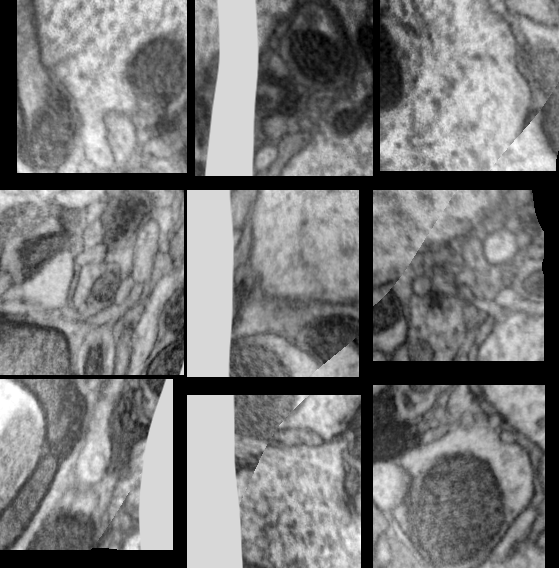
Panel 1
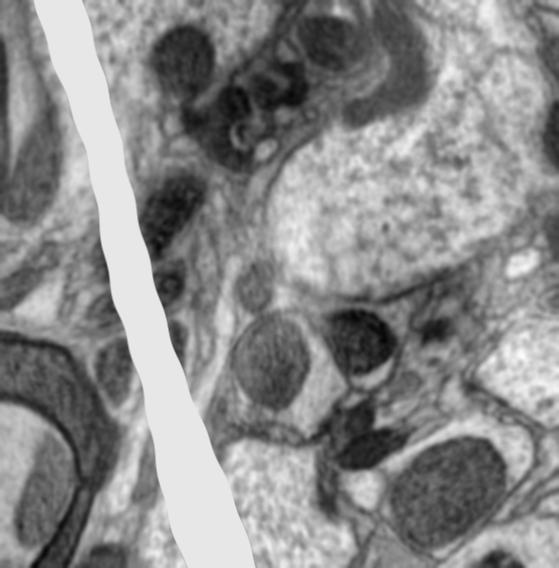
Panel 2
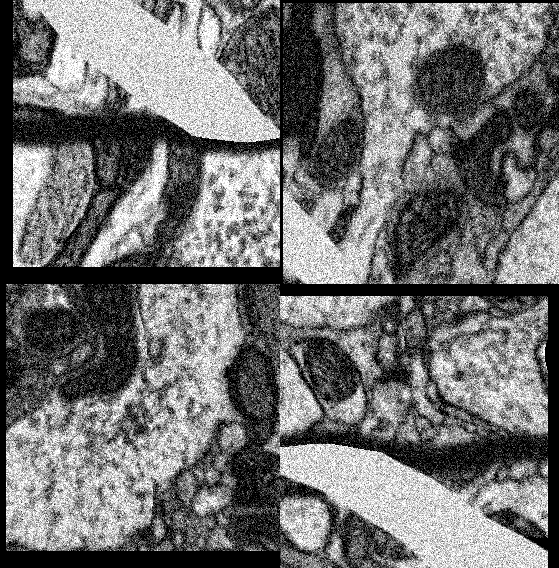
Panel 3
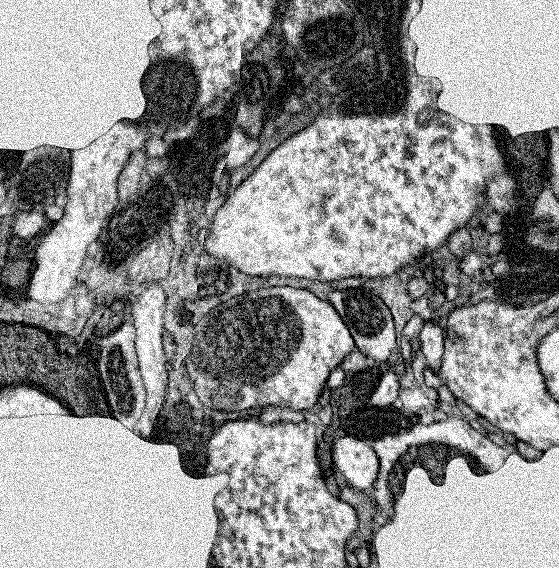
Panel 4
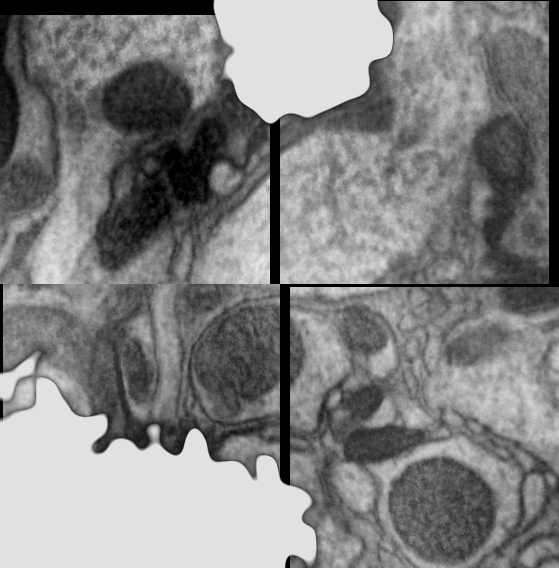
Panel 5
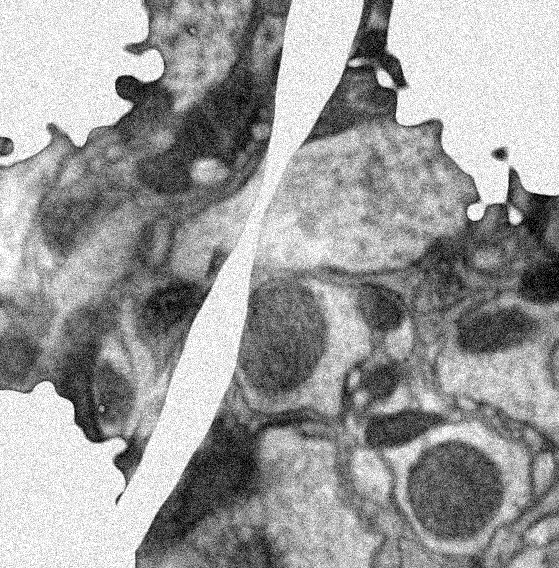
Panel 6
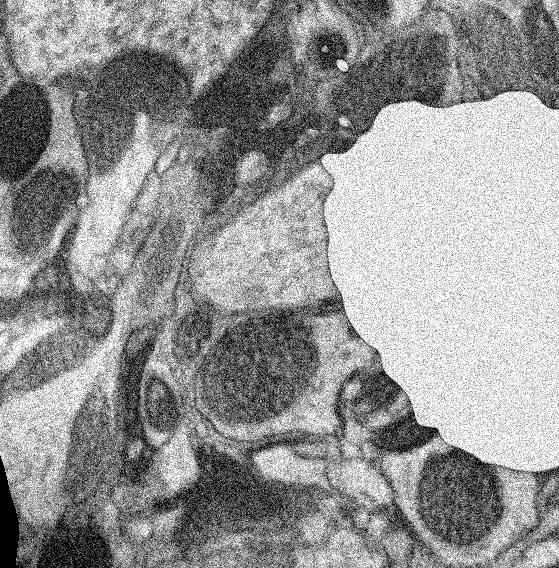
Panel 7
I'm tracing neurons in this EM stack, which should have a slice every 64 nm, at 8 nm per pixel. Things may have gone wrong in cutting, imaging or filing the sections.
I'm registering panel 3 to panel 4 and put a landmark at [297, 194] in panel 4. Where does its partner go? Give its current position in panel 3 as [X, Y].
[32, 468]

